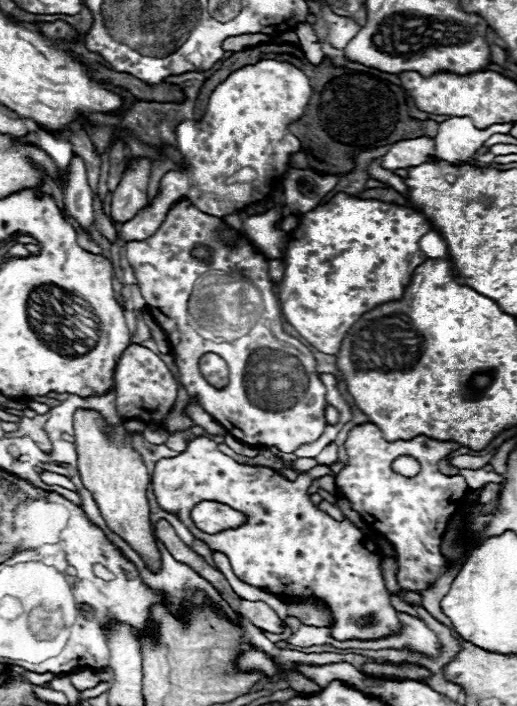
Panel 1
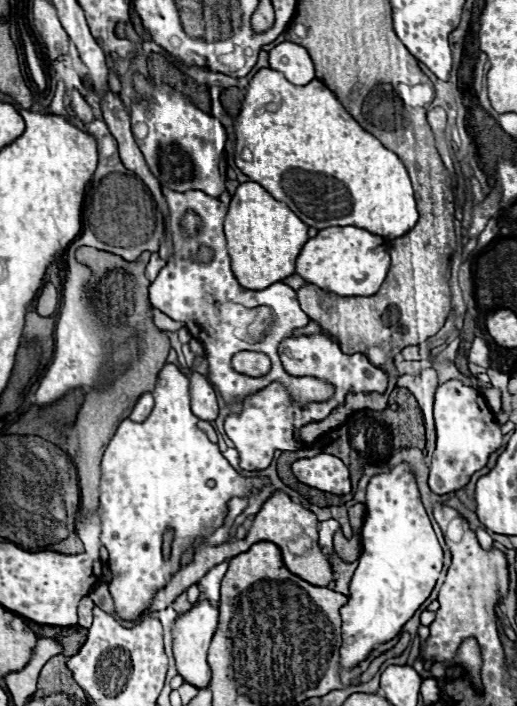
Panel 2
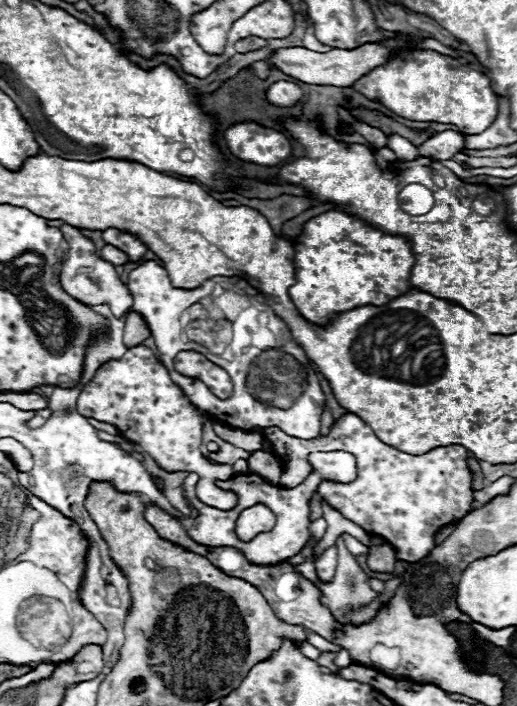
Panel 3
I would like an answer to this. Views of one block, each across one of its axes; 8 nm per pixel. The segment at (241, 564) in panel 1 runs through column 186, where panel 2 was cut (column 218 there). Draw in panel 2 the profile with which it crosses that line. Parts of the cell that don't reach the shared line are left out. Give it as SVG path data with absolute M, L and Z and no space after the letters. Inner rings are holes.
M168 362L168 364L160 370L158 380L156 380L156 388L154 388L154 392L152 392L152 394L154 394L154 400L156 400L152 414L150 414L144 422L122 420L122 424L118 426L116 434L112 436L112 440L110 440L110 444L108 444L106 452L104 452L104 458L102 458L102 478L100 478L100 526L102 526L102 534L100 534L100 540L102 540L102 544L106 546L106 550L108 550L108 554L110 554L110 560L108 560L108 562L110 562L112 582L108 584L108 588L110 588L112 600L114 600L114 614L116 614L120 620L126 620L126 622L134 622L136 618L140 618L142 612L150 608L150 604L152 604L152 600L154 600L154 594L156 594L162 586L166 586L166 582L180 570L180 560L182 560L182 556L184 556L190 548L194 548L200 540L204 540L210 532L214 532L218 526L224 524L224 518L226 518L226 512L228 512L228 502L230 502L234 496L248 498L248 496L252 494L252 490L258 490L258 488L264 488L266 484L270 484L270 478L268 478L268 476L254 476L254 478L250 478L250 476L238 474L238 472L228 464L228 460L222 456L222 452L218 450L218 444L210 442L208 436L206 436L206 432L198 430L198 426L196 426L198 420L196 420L196 416L194 416L192 410L190 410L190 388L188 388L188 384L190 384L188 378L186 378L174 364ZM168 528L172 530L172 554L170 554L168 560L164 560L164 554L162 554L162 538L164 538L164 532L166 532Z

